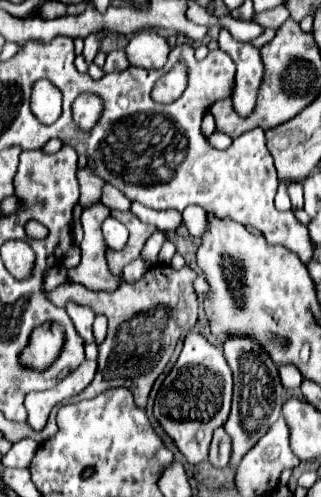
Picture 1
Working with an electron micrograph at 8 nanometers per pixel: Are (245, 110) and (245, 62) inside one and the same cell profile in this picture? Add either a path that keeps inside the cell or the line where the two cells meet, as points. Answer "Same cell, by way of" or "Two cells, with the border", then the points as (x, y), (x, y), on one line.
Same cell, by way of (243, 86)

